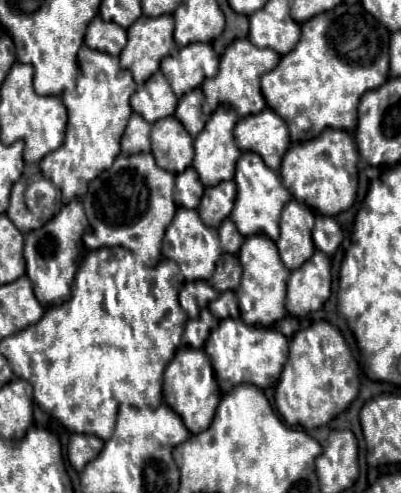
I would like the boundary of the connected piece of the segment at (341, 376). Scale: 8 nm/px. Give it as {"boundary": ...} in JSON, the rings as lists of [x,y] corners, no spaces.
{"boundary":[[[315,321],[307,329],[301,329],[293,335],[289,343],[287,365],[283,367],[275,391],[275,407],[289,425],[301,425],[305,429],[327,425],[333,417],[337,417],[343,409],[349,407],[349,403],[357,397],[357,393],[359,393],[359,365],[353,359],[339,329],[335,329],[327,321]]]}

